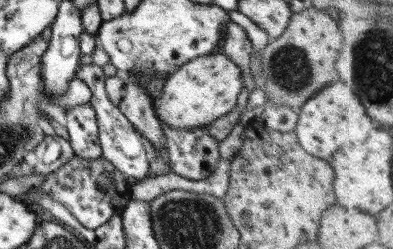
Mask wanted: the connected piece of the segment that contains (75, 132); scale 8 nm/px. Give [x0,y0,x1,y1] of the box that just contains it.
[38,102,101,159]

